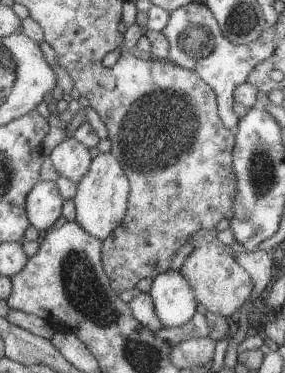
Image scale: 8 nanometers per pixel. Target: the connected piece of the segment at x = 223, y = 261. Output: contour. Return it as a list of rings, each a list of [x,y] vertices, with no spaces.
[[[217,241],[194,247],[179,268],[180,274],[188,280],[193,290],[194,298],[202,304],[206,311],[231,320],[233,312],[240,306],[252,290],[253,284],[250,275],[222,248]]]

